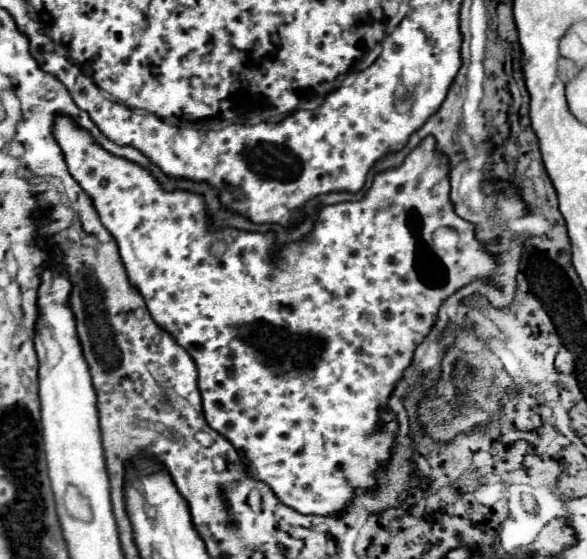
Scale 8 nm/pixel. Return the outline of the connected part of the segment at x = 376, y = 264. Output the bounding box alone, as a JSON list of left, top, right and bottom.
[53,113,497,517]

